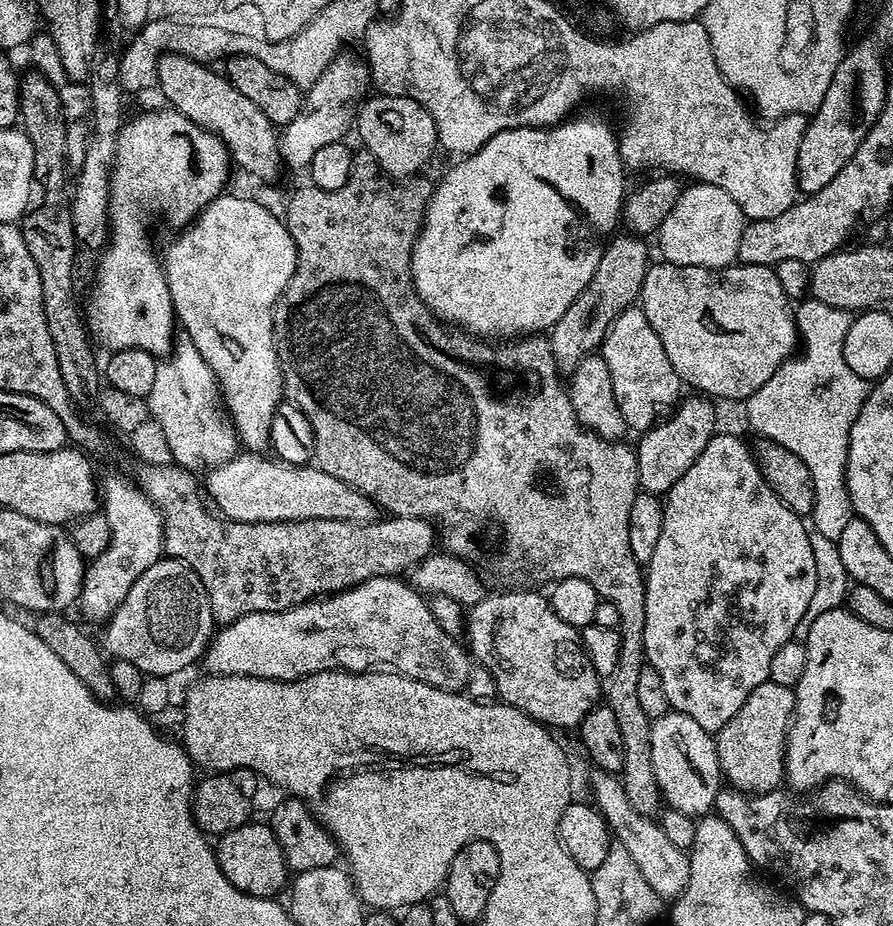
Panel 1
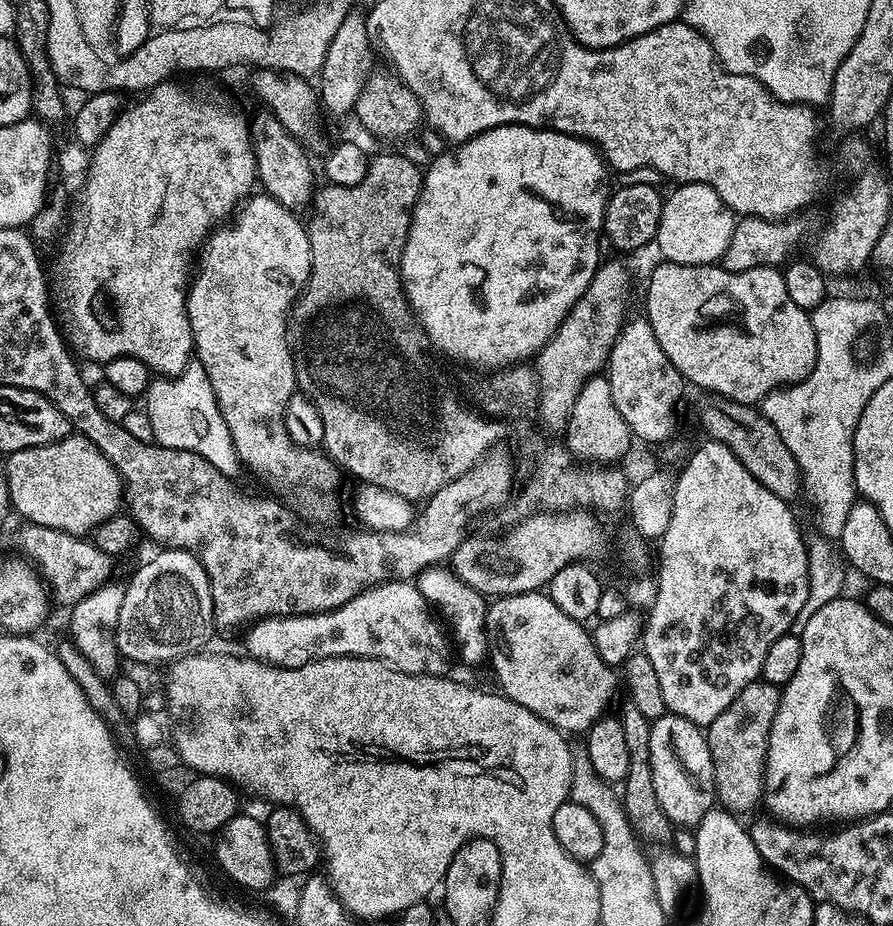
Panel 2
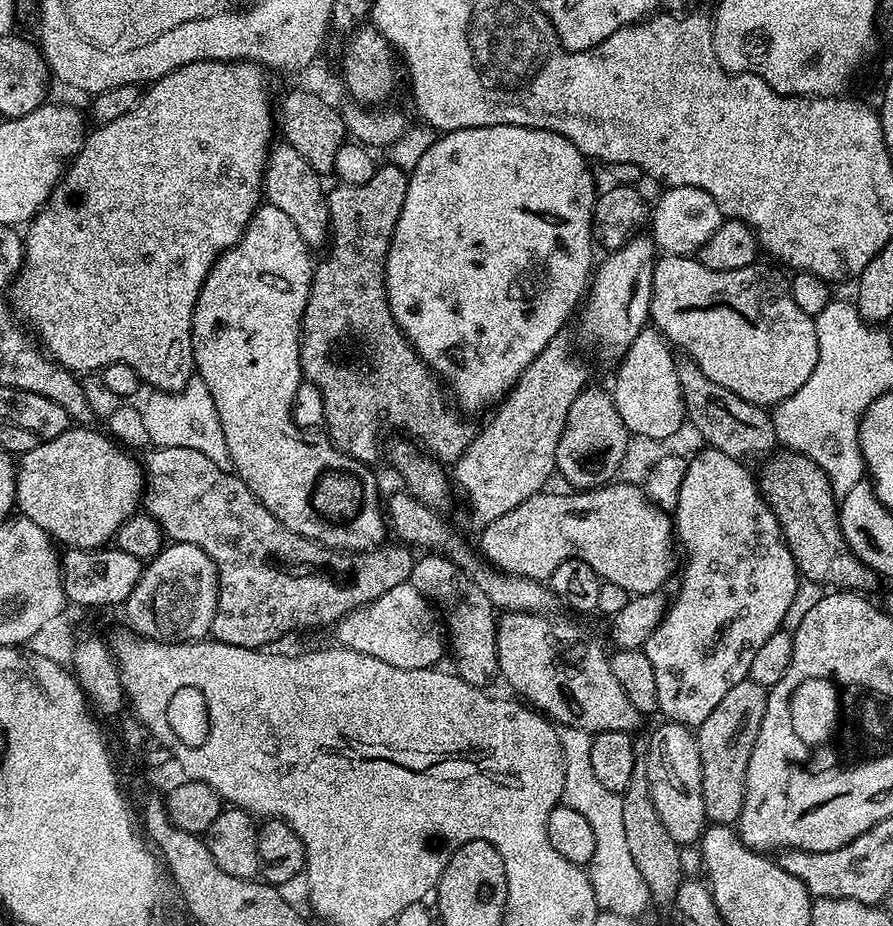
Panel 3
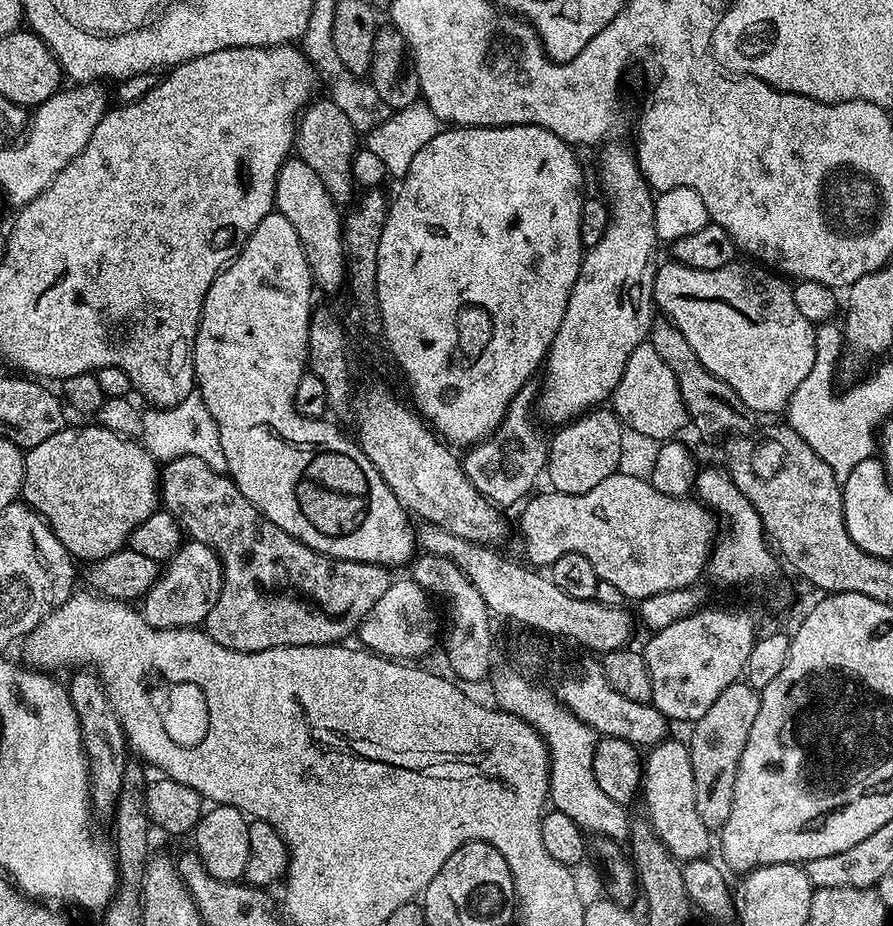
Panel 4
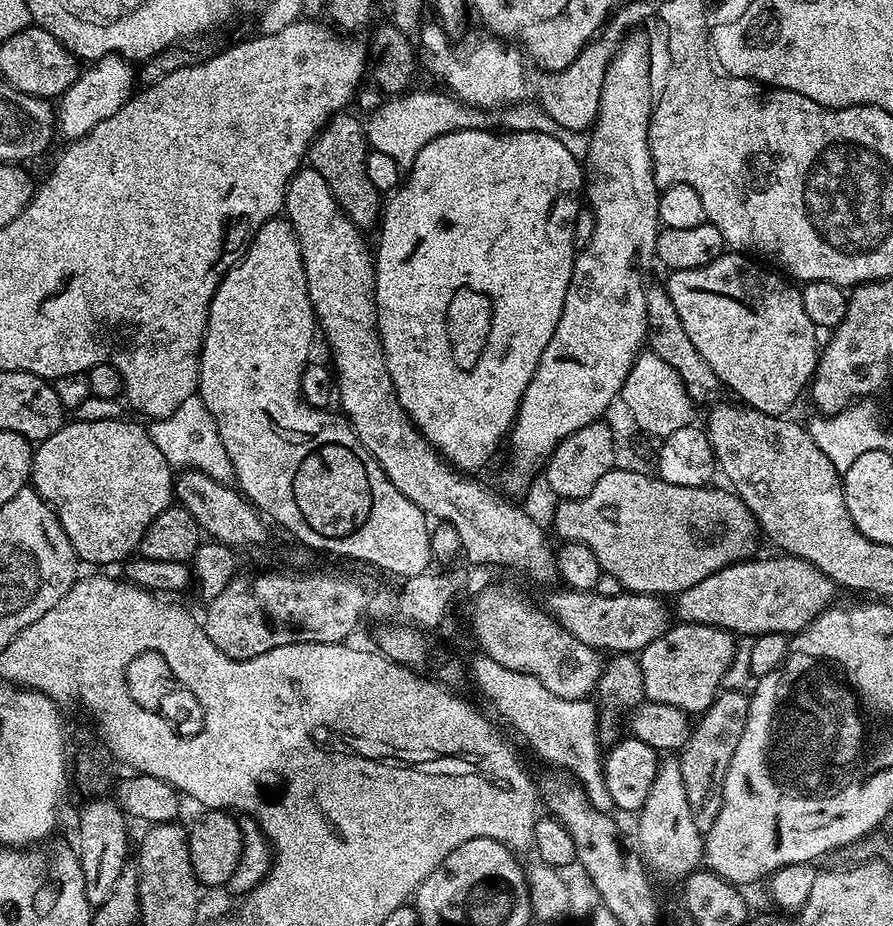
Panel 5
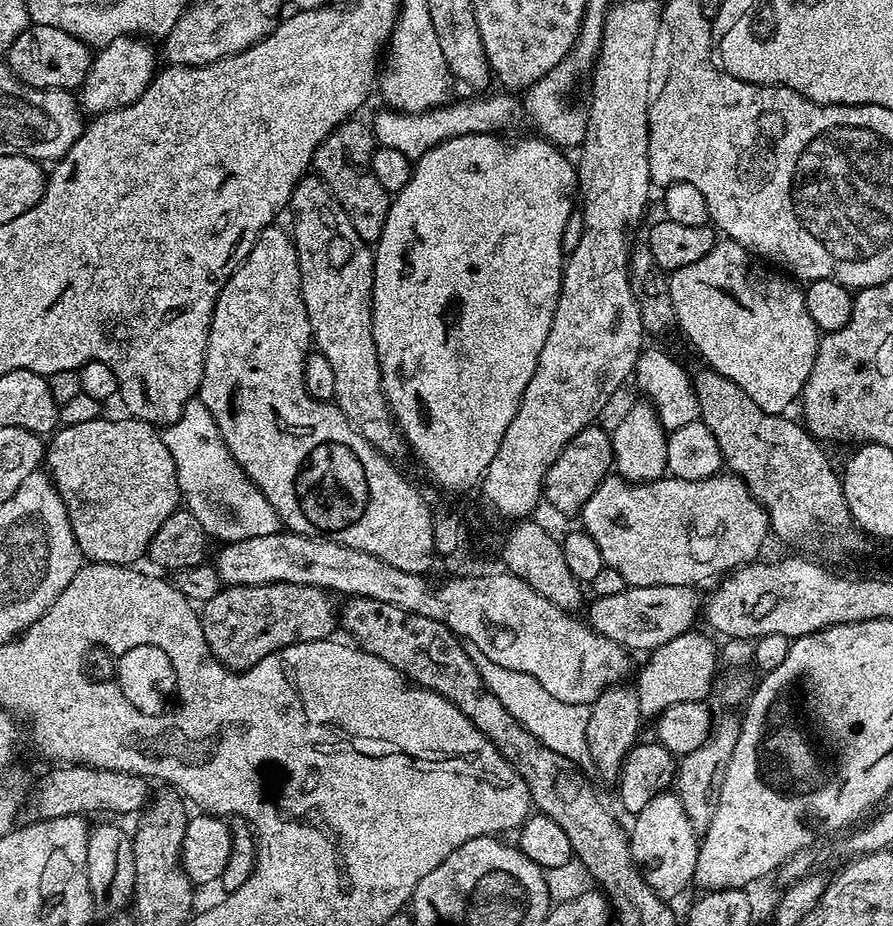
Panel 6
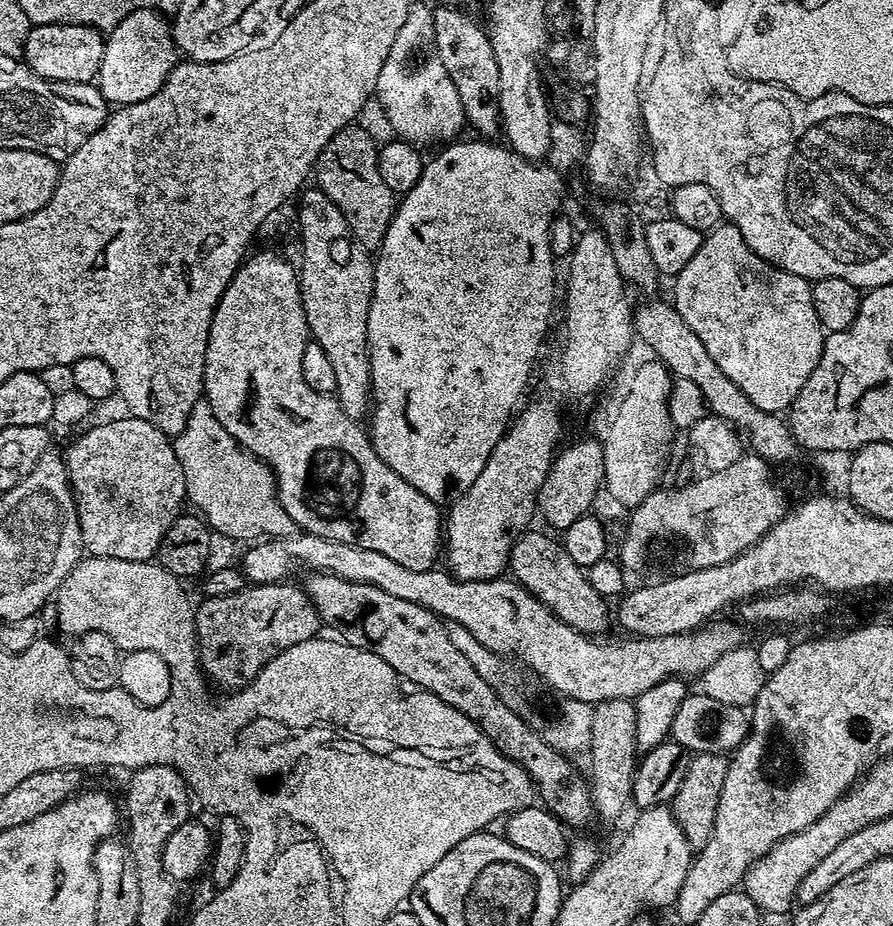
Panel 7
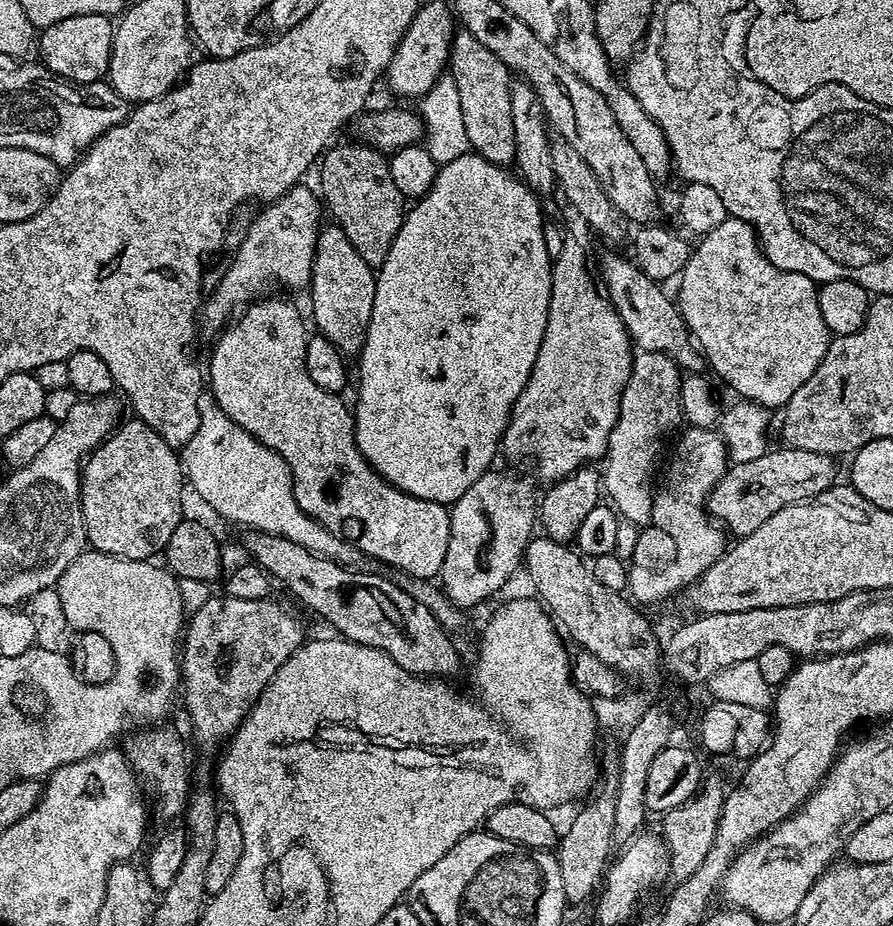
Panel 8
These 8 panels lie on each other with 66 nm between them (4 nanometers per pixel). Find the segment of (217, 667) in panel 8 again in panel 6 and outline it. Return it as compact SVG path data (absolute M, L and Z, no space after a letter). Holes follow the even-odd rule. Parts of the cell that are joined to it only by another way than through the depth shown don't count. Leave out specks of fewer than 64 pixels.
M256 584L253 588L228 586L200 609L202 634L218 663L233 672L246 672L253 668L266 654L280 652L291 644L327 640L338 628L338 608L332 605L333 597L323 588L305 584Z

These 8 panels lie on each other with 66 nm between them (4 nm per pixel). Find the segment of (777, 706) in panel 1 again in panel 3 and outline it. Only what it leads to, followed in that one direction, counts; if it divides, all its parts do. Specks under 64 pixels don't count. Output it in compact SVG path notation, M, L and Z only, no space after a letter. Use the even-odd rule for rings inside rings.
M747 679L738 682L726 693L726 698L714 706L710 718L695 729L698 754L702 762L702 802L705 817L714 824L735 825L744 805L746 770L762 718L766 714L769 689Z

